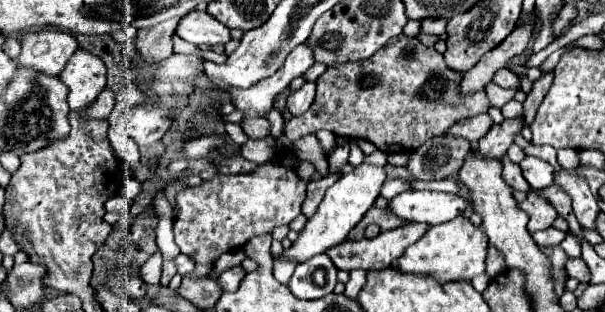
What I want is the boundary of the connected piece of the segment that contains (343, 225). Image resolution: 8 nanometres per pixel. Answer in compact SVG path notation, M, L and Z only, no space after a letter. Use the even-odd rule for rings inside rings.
M362 163L358 167L354 167L354 171L342 175L328 191L326 197L322 199L316 215L306 223L306 227L300 231L300 237L296 243L292 243L290 249L286 249L282 253L282 257L290 257L296 259L298 263L324 253L326 249L346 241L348 233L354 229L354 225L366 215L366 211L374 205L374 201L380 197L382 185L386 181L386 171L384 167L378 165L370 165L370 163Z

